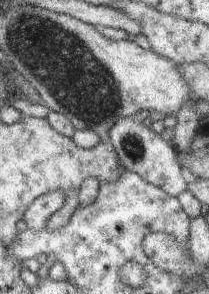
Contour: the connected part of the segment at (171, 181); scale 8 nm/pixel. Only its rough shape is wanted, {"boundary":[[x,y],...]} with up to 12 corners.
{"boundary":[[149,123],[107,133],[126,170],[175,198],[187,190],[176,149]]}

